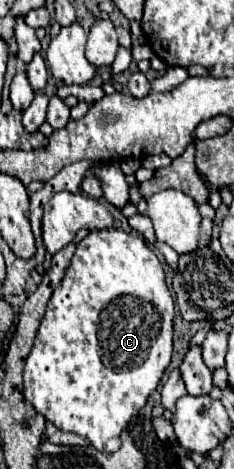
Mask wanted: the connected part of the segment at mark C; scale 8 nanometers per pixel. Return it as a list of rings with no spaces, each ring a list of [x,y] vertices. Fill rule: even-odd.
[[[120,229],[92,231],[86,239],[82,239],[78,243],[76,253],[72,257],[72,263],[66,271],[66,277],[60,281],[60,285],[52,293],[52,299],[50,299],[46,315],[40,323],[32,353],[26,359],[26,367],[24,367],[24,397],[26,397],[26,401],[30,401],[34,405],[34,409],[40,415],[44,415],[48,421],[52,421],[58,429],[86,437],[90,441],[90,445],[94,445],[98,451],[102,451],[102,453],[118,451],[120,443],[122,443],[120,433],[130,423],[130,419],[136,417],[138,411],[146,405],[146,399],[158,387],[158,383],[164,375],[164,369],[170,365],[170,357],[172,357],[172,319],[174,319],[174,301],[172,301],[172,295],[170,295],[166,279],[164,279],[162,263],[158,261],[154,251],[144,243],[144,239],[136,233],[126,233],[126,231],[120,231]]]

